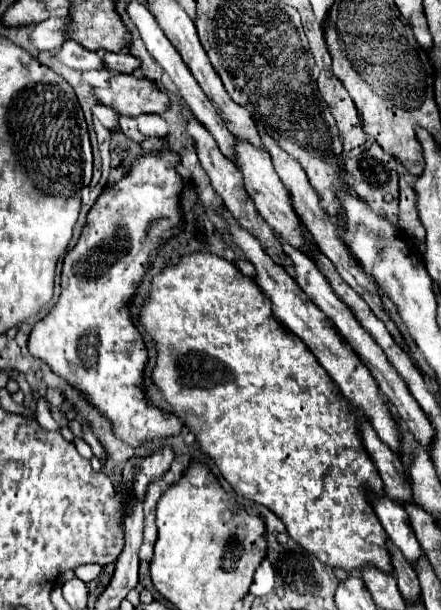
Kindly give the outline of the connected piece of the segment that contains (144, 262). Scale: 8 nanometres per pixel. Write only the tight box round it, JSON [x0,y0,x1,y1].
[29,150,183,446]

